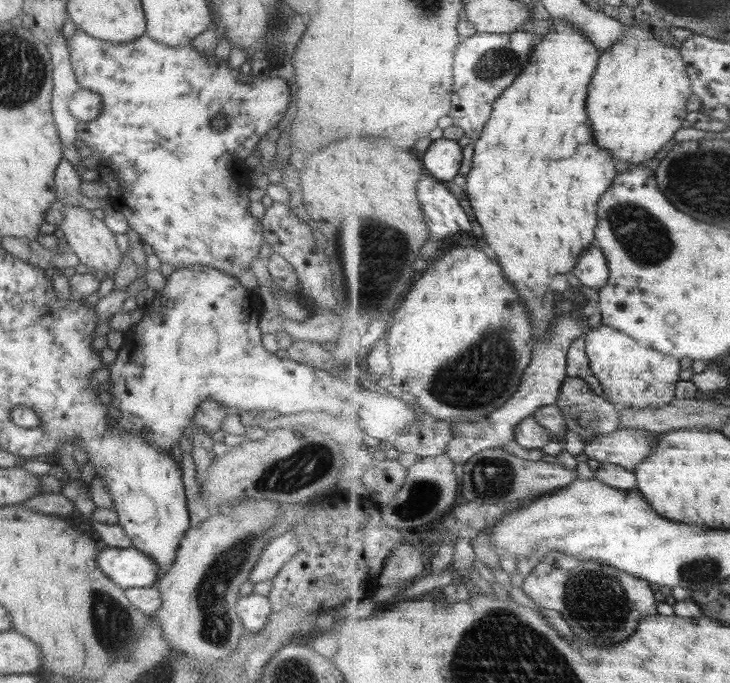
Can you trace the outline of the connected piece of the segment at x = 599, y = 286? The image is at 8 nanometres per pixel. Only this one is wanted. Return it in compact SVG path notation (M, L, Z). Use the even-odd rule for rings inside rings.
M592 245L584 251L584 255L573 273L582 284L597 289L599 292L610 283L610 277L612 277L605 251L596 245Z

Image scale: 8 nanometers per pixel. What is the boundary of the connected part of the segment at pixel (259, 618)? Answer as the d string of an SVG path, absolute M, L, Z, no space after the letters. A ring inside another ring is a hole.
M258 593L239 595L237 602L237 614L246 631L263 631L273 612L270 599Z

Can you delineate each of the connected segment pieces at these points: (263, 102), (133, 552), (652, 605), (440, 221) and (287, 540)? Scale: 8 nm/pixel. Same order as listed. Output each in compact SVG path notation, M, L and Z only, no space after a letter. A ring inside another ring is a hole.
M77 28L72 39L67 44L72 68L80 88L92 90L102 97L102 112L100 112L98 118L88 120L88 122L79 121L78 131L76 131L78 144L86 145L93 151L98 152L98 154L102 154L102 157L99 157L94 165L101 172L100 179L109 186L109 203L118 211L121 211L122 208L132 210L129 228L138 232L144 243L150 244L160 262L173 264L176 269L201 264L211 266L214 269L234 276L239 276L246 270L250 270L252 268L252 261L259 256L260 248L265 244L265 240L261 222L252 216L248 210L251 201L249 200L249 191L246 184L251 184L251 182L248 182L248 176L246 176L248 174L246 158L252 152L255 152L254 150L256 150L258 142L263 143L266 132L270 128L276 127L286 114L288 104L290 104L292 98L288 81L284 78L272 78L272 74L258 78L251 75L251 73L240 73L239 69L232 69L228 65L228 61L216 58L215 55L207 58L198 50L194 50L191 45L166 46L160 42L155 42L146 33L132 42L112 44L111 42L92 37ZM216 114L220 114L220 116L224 116L228 120L226 128L218 132L212 130L212 118Z
M107 547L96 556L98 567L120 588L148 588L158 578L156 561L134 548Z
M564 551L548 553L546 559L540 562L525 579L523 590L537 603L537 606L560 610L580 638L586 638L586 642L598 642L600 646L612 646L614 642L624 642L640 628L640 622L644 618L650 614L660 614L658 598L650 581L618 568L604 568L602 561L584 560L580 556L568 555Z
M426 173L420 181L419 190L419 199L430 221L431 240L444 240L458 232L472 230L472 218L446 183Z
M288 531L278 538L274 538L264 548L252 572L248 574L248 581L257 582L272 580L285 561L290 560L298 550L297 534Z

